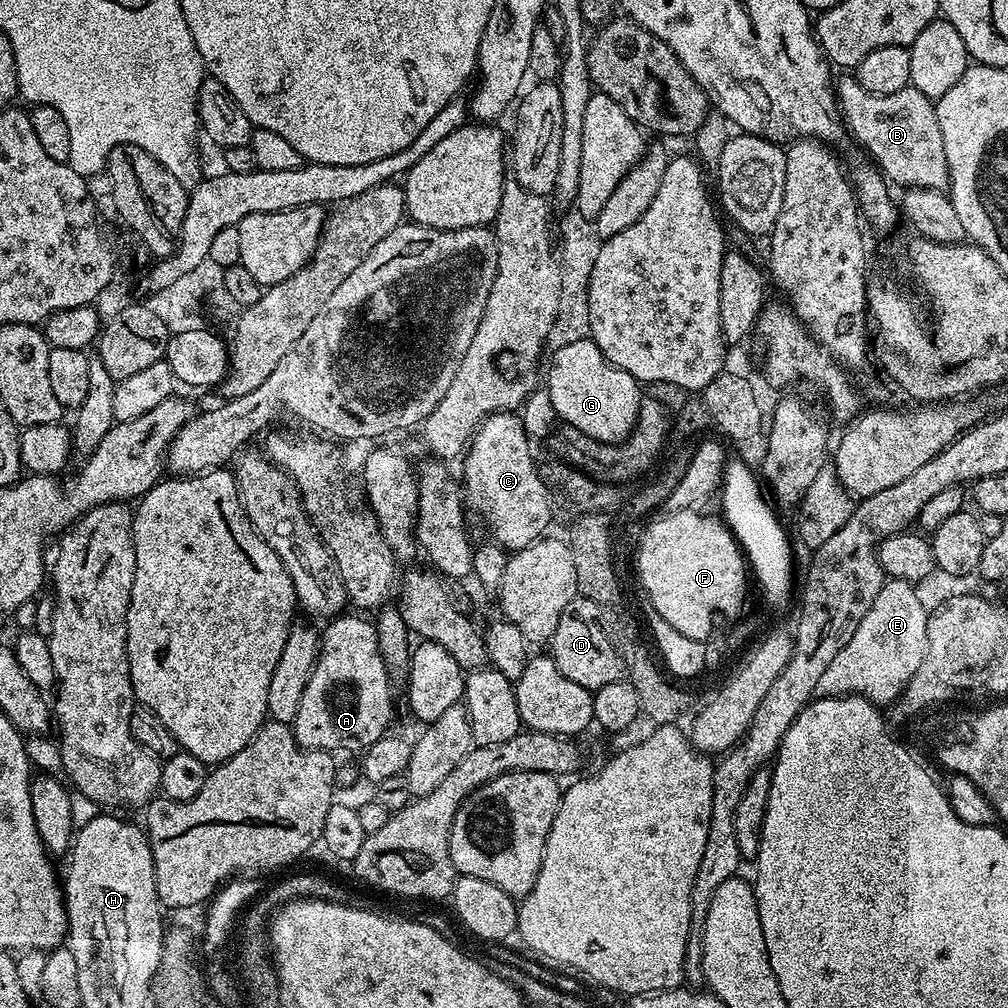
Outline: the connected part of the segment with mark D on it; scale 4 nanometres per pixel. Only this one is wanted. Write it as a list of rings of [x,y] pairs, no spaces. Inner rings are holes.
[[[579,594],[568,603],[562,618],[558,618],[558,630],[554,630],[550,641],[550,655],[558,670],[562,670],[570,682],[578,682],[578,686],[593,694],[602,686],[610,686],[610,682],[618,682],[626,676],[624,657],[606,630],[602,630],[598,606],[594,606],[590,598]]]

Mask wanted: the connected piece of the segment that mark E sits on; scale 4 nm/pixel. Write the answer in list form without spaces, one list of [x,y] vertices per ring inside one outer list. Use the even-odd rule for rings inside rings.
[[[885,579],[878,598],[874,598],[874,606],[858,622],[854,638],[826,666],[816,696],[864,696],[877,706],[888,706],[899,700],[928,653],[928,614],[909,581]]]

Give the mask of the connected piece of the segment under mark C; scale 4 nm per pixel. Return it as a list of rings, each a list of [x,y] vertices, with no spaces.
[[[515,411],[495,412],[490,414],[476,428],[472,442],[462,457],[464,463],[464,480],[462,476],[462,495],[466,501],[469,513],[477,512],[488,523],[488,532],[500,537],[505,544],[521,545],[532,540],[543,528],[548,518],[548,507],[545,499],[548,497],[546,486],[538,471],[538,464],[532,461],[533,445],[528,439],[519,415]]]

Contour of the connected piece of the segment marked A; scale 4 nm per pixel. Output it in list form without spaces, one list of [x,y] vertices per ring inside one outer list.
[[[347,614],[337,615],[335,618],[329,619],[325,628],[320,632],[320,653],[316,655],[316,664],[312,668],[310,678],[306,682],[306,690],[302,690],[302,702],[298,702],[298,714],[291,722],[291,730],[296,736],[298,743],[304,748],[313,748],[314,750],[322,750],[323,752],[330,752],[333,754],[339,753],[339,748],[344,752],[356,752],[368,748],[374,742],[378,742],[378,738],[382,738],[388,731],[388,723],[392,720],[392,688],[390,677],[386,666],[382,662],[382,654],[378,646],[378,634],[376,633],[375,623],[371,619],[363,620],[363,615],[352,614],[356,616],[346,616]]]

